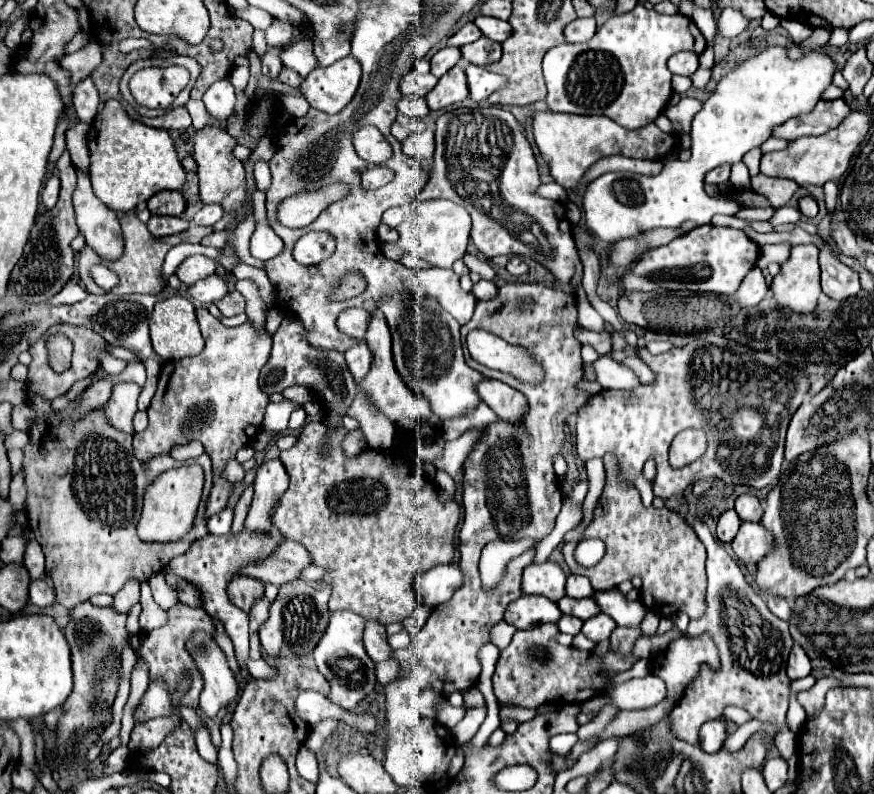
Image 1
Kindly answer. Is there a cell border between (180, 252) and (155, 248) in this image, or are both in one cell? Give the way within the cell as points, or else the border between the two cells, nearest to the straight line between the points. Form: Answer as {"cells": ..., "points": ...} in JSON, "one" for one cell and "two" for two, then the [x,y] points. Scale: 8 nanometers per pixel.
{"cells":"two","points":[[165,282],[163,279],[161,279],[161,274],[163,262],[165,261],[168,251],[170,251],[172,247],[175,247],[180,243],[200,244]]}

